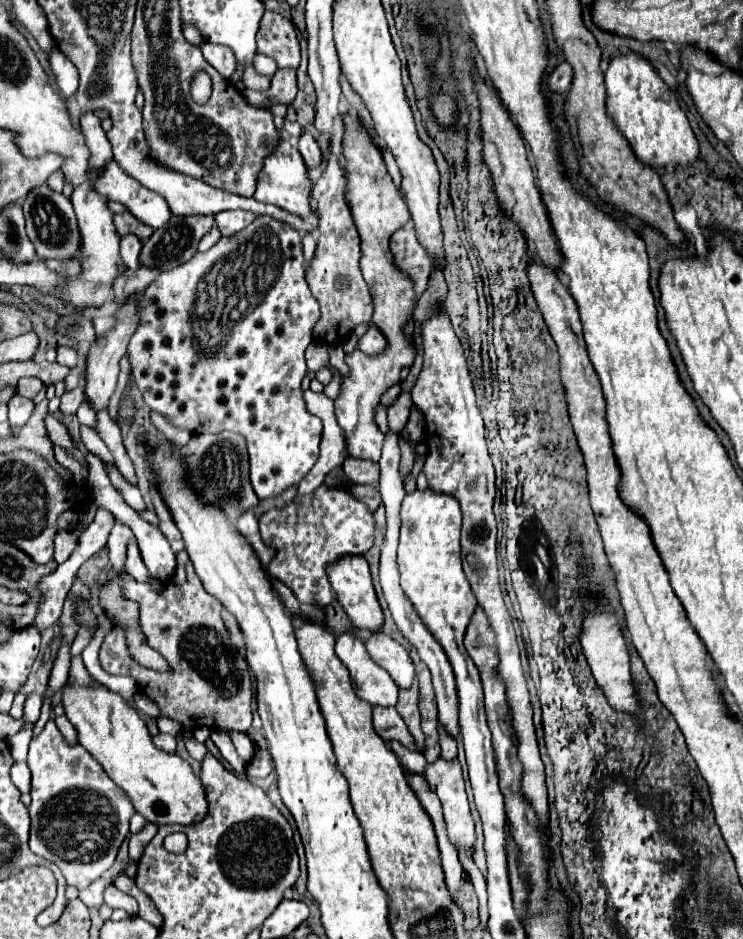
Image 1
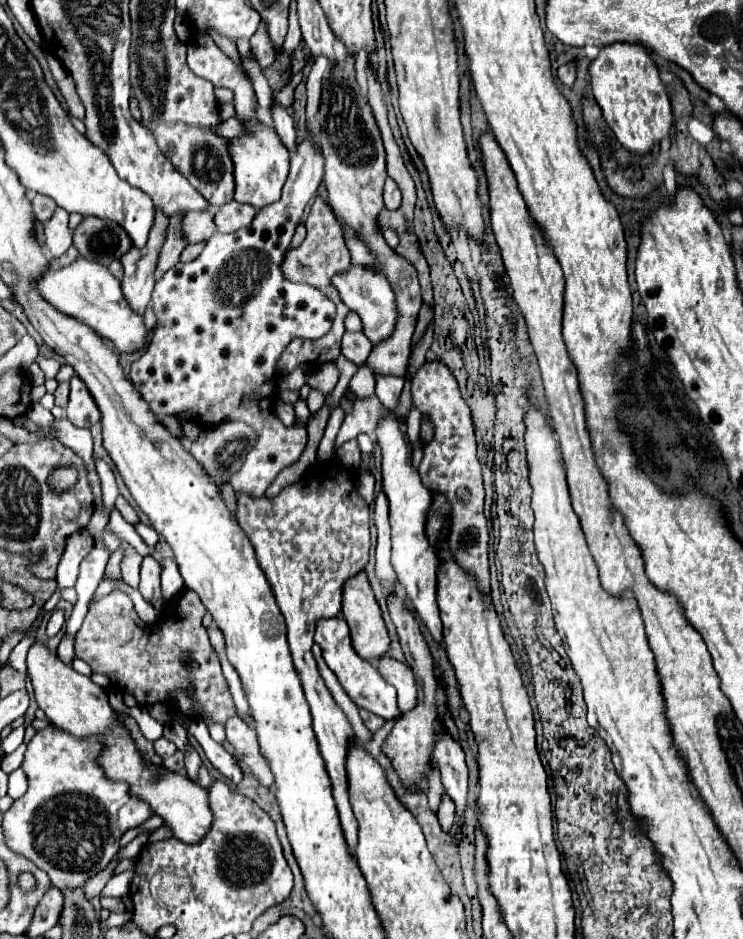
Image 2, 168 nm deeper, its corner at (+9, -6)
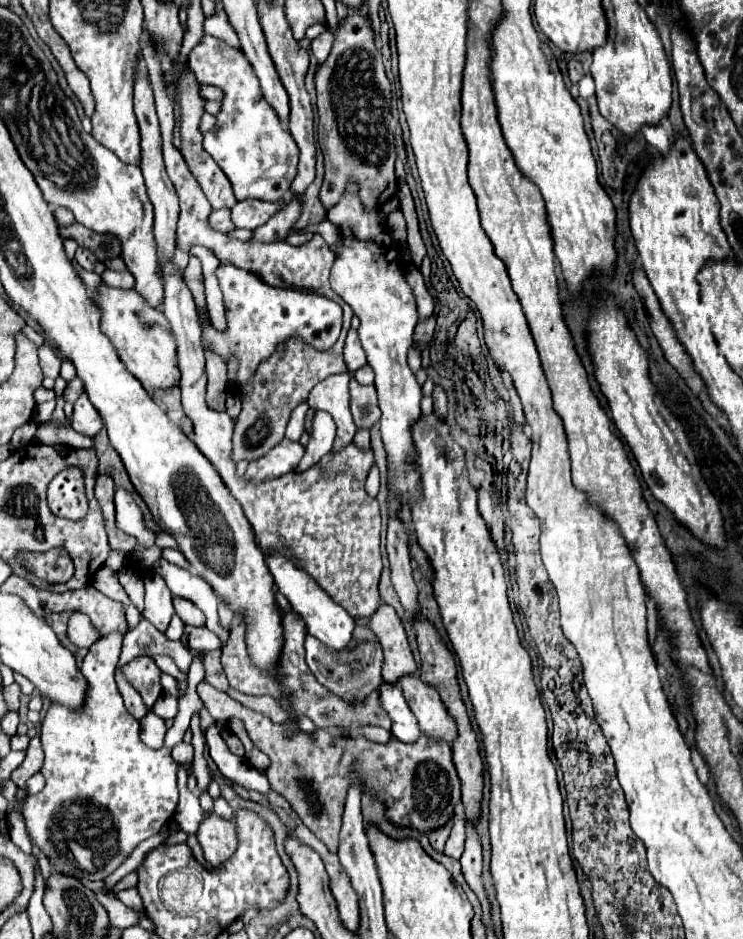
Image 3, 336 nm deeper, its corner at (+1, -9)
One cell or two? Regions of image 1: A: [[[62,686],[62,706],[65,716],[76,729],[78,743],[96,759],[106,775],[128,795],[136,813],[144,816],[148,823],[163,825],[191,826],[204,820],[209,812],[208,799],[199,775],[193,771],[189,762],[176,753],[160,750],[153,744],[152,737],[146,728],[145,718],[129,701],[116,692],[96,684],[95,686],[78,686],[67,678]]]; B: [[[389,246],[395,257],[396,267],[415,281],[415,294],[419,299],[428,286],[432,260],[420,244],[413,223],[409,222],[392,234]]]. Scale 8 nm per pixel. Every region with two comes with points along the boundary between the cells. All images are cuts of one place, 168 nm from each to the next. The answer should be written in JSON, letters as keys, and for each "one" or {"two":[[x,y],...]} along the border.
{"A":"one","B":"one"}

